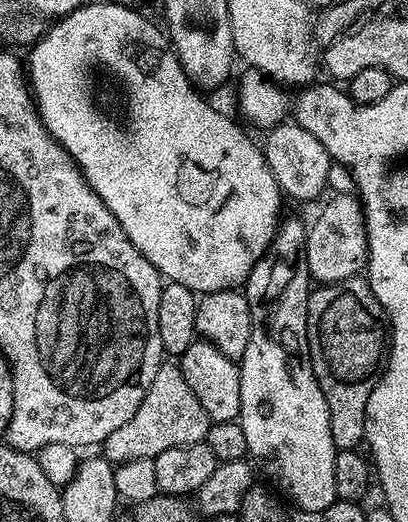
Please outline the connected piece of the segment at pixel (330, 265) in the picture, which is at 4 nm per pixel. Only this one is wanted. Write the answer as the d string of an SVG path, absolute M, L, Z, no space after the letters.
M356 195L333 196L321 208L321 213L308 225L305 234L305 257L309 275L318 285L343 282L358 275L366 267L369 243L365 233L365 212Z

